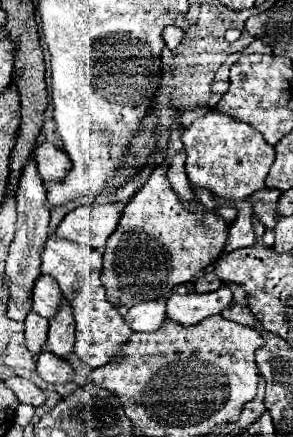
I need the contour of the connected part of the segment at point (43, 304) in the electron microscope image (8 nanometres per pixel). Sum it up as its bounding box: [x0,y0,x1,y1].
[32,275,62,319]

